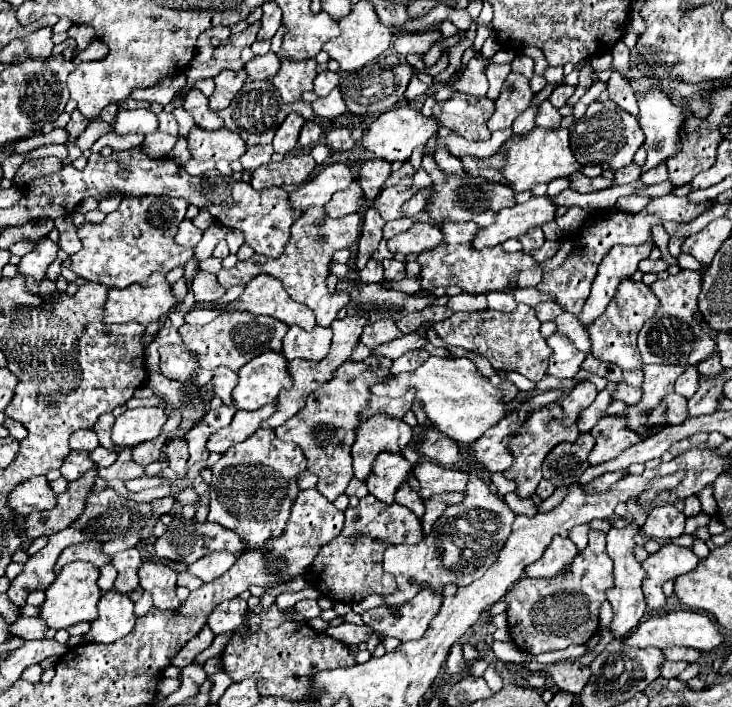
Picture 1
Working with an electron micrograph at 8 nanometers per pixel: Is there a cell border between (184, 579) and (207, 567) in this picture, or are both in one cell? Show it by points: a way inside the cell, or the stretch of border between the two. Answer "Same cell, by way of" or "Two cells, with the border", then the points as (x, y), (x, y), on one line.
Two cells, with the border (186, 571), (191, 573), (191, 575), (195, 575), (195, 577), (199, 577), (199, 579), (202, 579), (204, 581), (204, 584)

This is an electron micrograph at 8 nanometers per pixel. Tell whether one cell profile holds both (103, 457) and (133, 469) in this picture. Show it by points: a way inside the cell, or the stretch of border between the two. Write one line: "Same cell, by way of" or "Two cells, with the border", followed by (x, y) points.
Two cells, with the border (98, 468), (110, 467), (117, 460), (118, 452)

